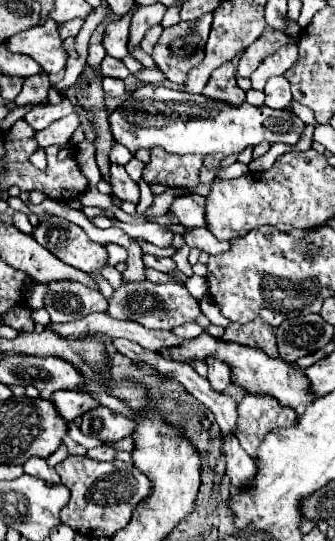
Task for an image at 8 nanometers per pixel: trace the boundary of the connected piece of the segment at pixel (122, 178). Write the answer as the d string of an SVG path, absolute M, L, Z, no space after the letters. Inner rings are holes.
M112 164L110 168L112 172L112 178L110 178L110 184L112 184L112 190L116 196L120 196L120 200L126 200L126 202L132 202L132 204L138 204L140 200L140 190L138 190L138 184L126 174L124 166L118 166L118 164Z

